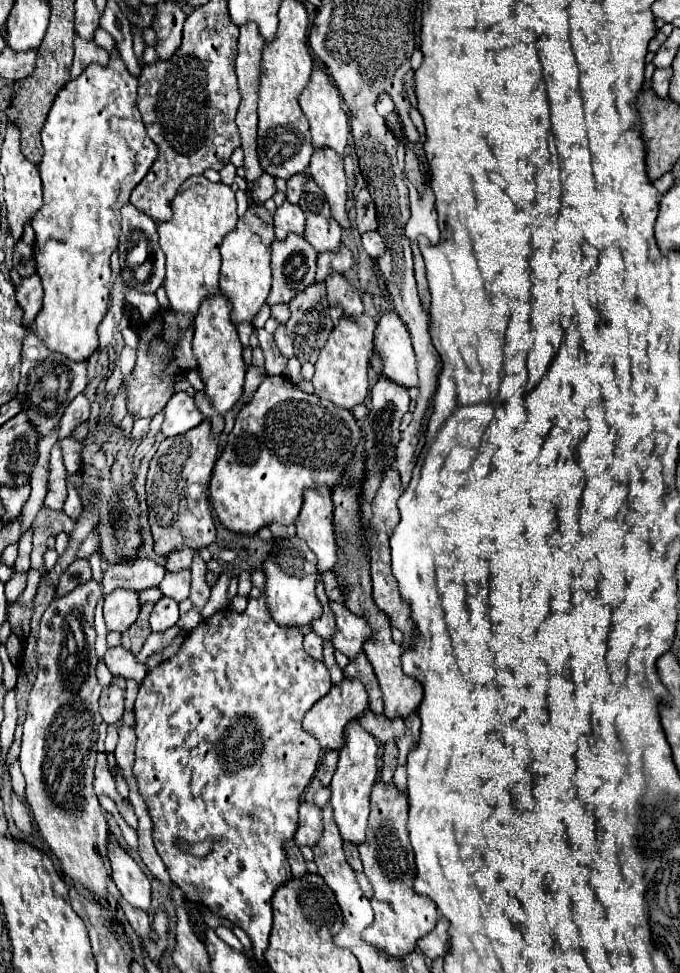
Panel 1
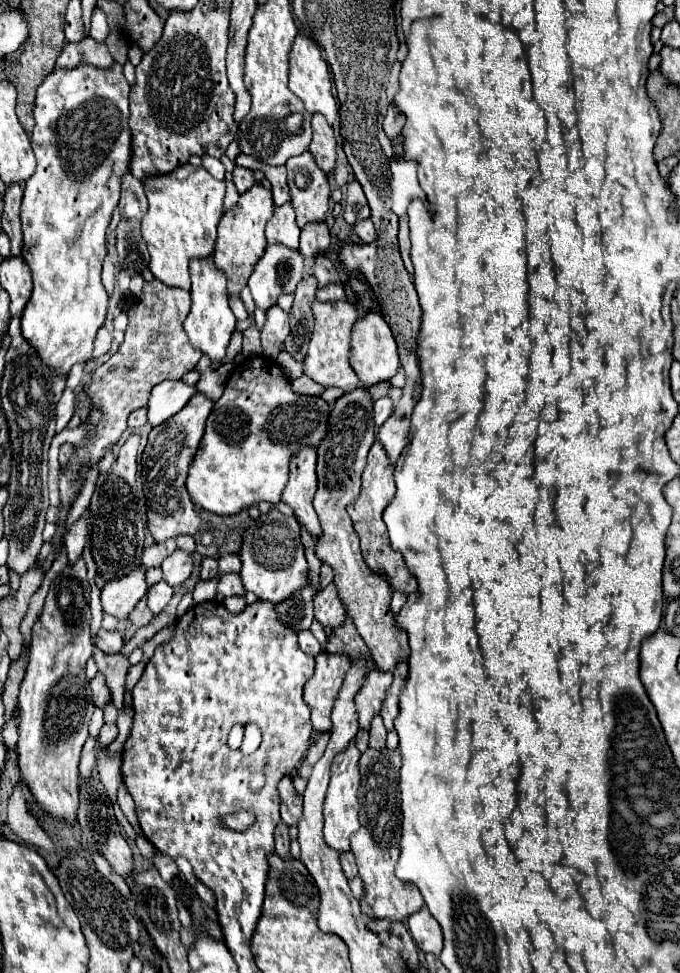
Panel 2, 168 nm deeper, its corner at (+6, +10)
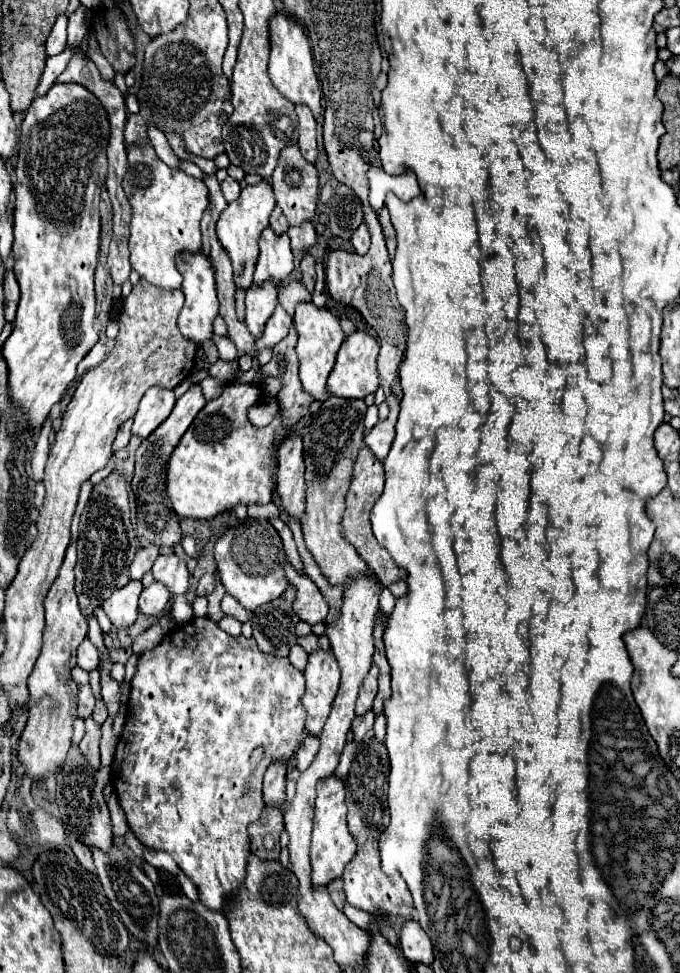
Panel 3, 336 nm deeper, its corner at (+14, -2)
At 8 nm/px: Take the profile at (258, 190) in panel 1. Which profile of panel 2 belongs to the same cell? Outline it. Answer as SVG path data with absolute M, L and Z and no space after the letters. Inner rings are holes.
M237 166L237 168L233 170L233 182L235 182L237 190L243 194L245 190L249 190L249 188L255 186L253 170L249 170L249 168L239 168L239 166Z

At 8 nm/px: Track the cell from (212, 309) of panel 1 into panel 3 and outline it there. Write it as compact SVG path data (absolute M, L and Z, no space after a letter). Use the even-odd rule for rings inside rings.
M181 252L175 258L177 270L183 274L183 294L185 304L179 314L179 330L183 336L193 340L195 344L201 344L203 340L209 340L213 336L213 320L219 314L219 300L217 300L217 286L215 286L215 270L209 260L205 260L203 252Z

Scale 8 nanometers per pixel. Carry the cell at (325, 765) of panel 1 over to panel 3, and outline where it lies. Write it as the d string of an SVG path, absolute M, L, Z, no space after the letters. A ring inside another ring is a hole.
M307 736L301 746L297 748L295 752L295 760L297 760L297 770L303 772L309 768L309 764L313 762L313 758L317 756L317 750L319 750L319 738L315 736Z

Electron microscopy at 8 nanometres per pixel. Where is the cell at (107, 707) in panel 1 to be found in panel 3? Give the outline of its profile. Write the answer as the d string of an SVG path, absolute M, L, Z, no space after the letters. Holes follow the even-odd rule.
M85 684L85 686L79 686L79 698L77 698L77 714L81 718L89 718L93 714L93 708L95 708L95 696L91 692L91 686Z

